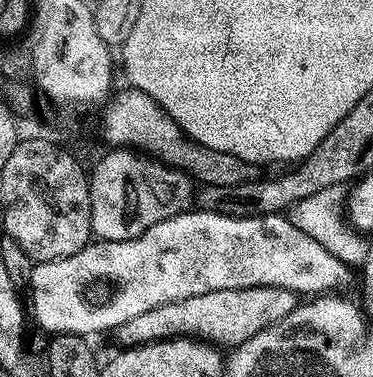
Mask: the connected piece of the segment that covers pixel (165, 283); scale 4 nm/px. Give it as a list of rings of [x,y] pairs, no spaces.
[[[188,209],[183,211],[180,215],[174,215],[168,219],[162,219],[157,225],[145,229],[145,233],[141,233],[135,239],[130,239],[129,241],[109,241],[108,239],[90,241],[80,252],[73,253],[72,256],[59,260],[36,262],[31,268],[29,292],[31,291],[31,299],[35,302],[36,321],[39,322],[45,330],[51,331],[50,334],[52,336],[79,335],[92,337],[91,335],[97,334],[98,331],[114,332],[121,325],[125,325],[125,321],[133,321],[133,317],[141,317],[141,313],[149,313],[149,309],[157,309],[166,303],[176,303],[185,297],[193,297],[194,295],[200,295],[201,293],[213,293],[217,289],[284,287],[285,289],[298,293],[300,296],[311,297],[316,293],[338,292],[335,291],[338,287],[343,287],[350,281],[350,273],[352,272],[347,265],[343,264],[342,261],[337,259],[337,257],[333,257],[333,255],[329,253],[320,242],[313,241],[313,238],[309,237],[308,234],[297,229],[297,227],[290,222],[286,214],[244,215],[240,217],[238,215],[222,215],[216,211]]]

